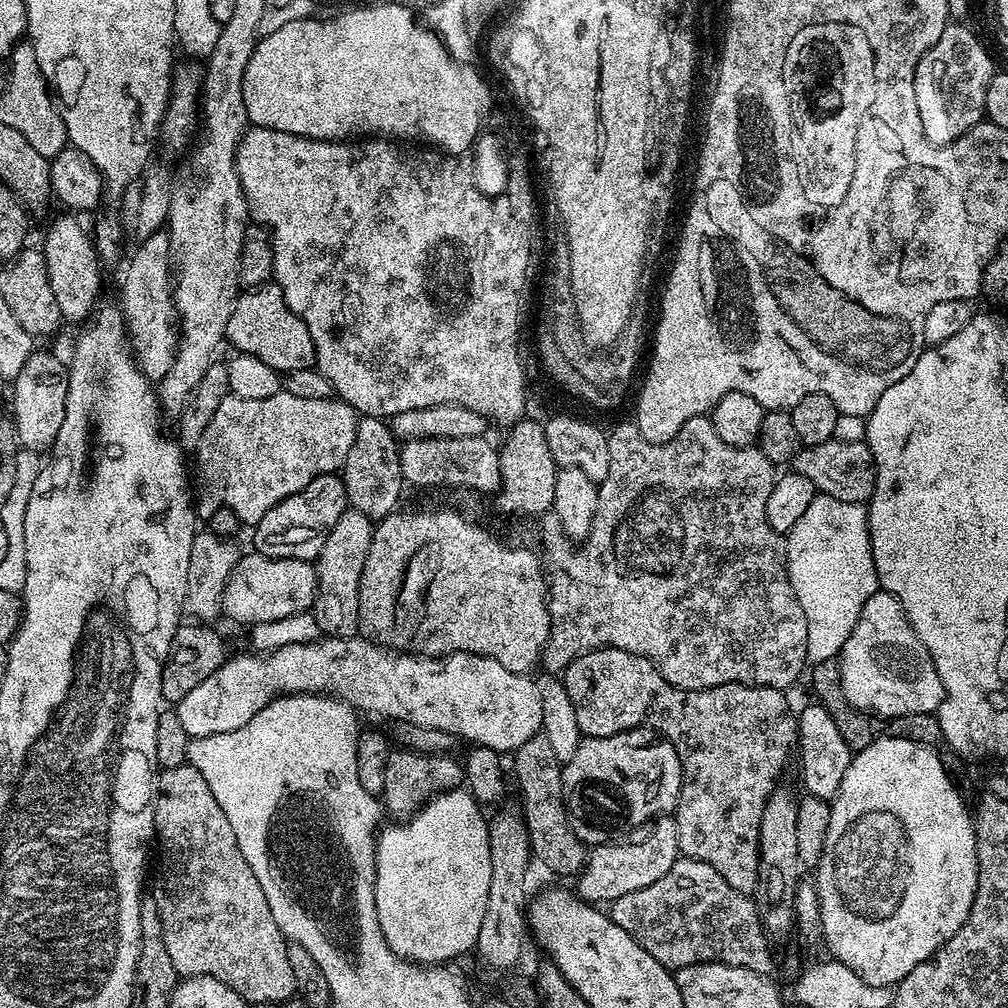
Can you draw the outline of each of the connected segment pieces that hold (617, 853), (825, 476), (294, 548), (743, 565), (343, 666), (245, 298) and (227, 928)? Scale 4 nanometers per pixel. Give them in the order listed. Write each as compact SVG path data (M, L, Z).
M671 815L659 817L651 828L652 833L637 844L609 842L595 845L587 853L586 863L575 881L577 884L574 888L580 899L600 906L603 905L603 900L611 902L622 898L622 894L634 894L634 890L642 890L642 886L658 882L658 878L662 878L662 874L666 874L666 870L674 866L681 850L678 846L676 822Z
M835 438L801 447L790 461L791 467L814 482L817 493L838 498L842 502L867 505L876 485L876 463L864 440L837 440Z
M339 475L319 476L310 482L298 494L290 494L282 502L278 502L254 526L256 532L252 540L256 543L255 551L261 556L274 558L294 558L295 560L315 561L320 555L322 546L326 546L326 538L330 538L330 530L334 530L334 522L342 518L345 508L349 507L348 495L343 479Z
M707 415L690 418L690 422L678 430L676 437L665 444L651 444L642 438L635 423L620 424L616 429L611 429L608 445L610 470L598 484L600 493L592 535L583 541L581 548L584 549L573 554L572 569L569 572L556 572L553 576L551 573L550 576L552 589L548 593L548 613L552 619L552 629L544 647L542 668L550 672L548 674L560 674L570 666L570 662L574 662L574 658L582 654L596 648L617 648L646 657L660 671L662 678L666 678L666 682L691 692L723 684L788 690L808 664L806 614L802 614L802 606L798 606L798 598L790 586L785 537L776 532L770 522L766 522L766 498L770 498L774 465L760 453L759 447L735 448L722 442L722 438L718 438L718 430L714 430Z
M329 636L318 640L309 640L307 644L287 644L281 648L265 651L263 654L252 655L256 656L236 656L233 660L232 657L225 659L224 665L218 670L214 670L214 674L210 674L210 678L198 682L198 686L194 686L194 690L190 690L190 694L186 694L186 698L182 698L179 704L175 705L174 711L178 714L178 722L182 722L182 727L186 730L186 734L190 738L224 736L228 732L233 732L242 726L246 726L246 722L250 722L250 718L254 718L254 714L258 714L272 700L277 700L280 696L299 696L301 694L327 694L337 700L345 700L351 708L356 709L357 713L364 714L364 712L369 712L372 716L385 716L386 719L392 720L391 722L413 724L414 726L422 726L423 728L433 728L434 730L450 732L453 737L460 739L461 736L462 739L469 740L467 742L469 745L493 748L495 752L501 754L507 754L507 752L508 754L515 753L516 749L522 746L522 742L526 742L541 731L541 685L537 682L535 684L535 682L531 680L533 678L531 675L523 672L515 672L514 670L506 670L506 666L502 666L498 662L494 662L485 656L475 656L472 652L456 652L453 656L430 656L425 658L415 654L397 652L390 648L383 648L382 645L376 644L373 640L367 638Z
M275 282L241 291L232 305L224 336L227 343L229 340L236 347L237 353L245 352L254 358L262 358L266 366L281 374L310 368L316 363L316 347L310 338L310 330L306 330L306 322L286 306L286 298Z
M186 762L182 766L166 768L159 773L158 795L154 800L154 826L156 827L155 843L160 843L160 865L156 868L156 881L153 882L152 888L150 884L150 894L156 900L158 914L162 918L162 934L166 942L166 951L170 954L170 962L174 962L177 977L213 976L226 986L230 986L230 990L234 990L249 1005L276 1004L279 1000L287 1002L293 999L296 996L296 984L287 953L289 941L284 939L278 922L274 922L274 914L270 914L270 902L266 902L266 894L262 894L262 886L258 886L258 878L254 878L254 870L250 870L246 858L242 858L238 850L234 829L230 826L226 814L222 814L222 806L218 806L218 798L214 798L210 786L206 786L206 778L202 778L197 768Z

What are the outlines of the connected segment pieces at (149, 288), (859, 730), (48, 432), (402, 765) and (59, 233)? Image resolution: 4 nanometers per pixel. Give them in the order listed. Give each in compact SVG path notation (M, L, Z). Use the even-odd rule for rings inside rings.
M164 230L143 237L124 272L124 285L120 288L118 301L134 349L134 359L140 371L152 382L159 382L166 375L176 359L178 343L178 332L174 327L174 280L168 238L169 233Z
M827 660L811 665L812 671L812 692L815 699L834 718L834 726L838 726L842 738L846 738L846 746L852 749L853 753L861 752L866 746L870 746L875 740L881 739L882 733L890 738L902 738L915 744L925 744L927 748L938 749L938 755L942 766L947 770L948 775L953 778L959 778L964 772L965 757L959 756L958 753L944 743L942 726L940 725L939 715L927 712L926 714L906 714L905 716L889 716L886 723L883 719L877 718L871 712L864 712L860 708L855 708L846 698L842 690L842 674L840 666L836 660ZM884 724L888 724L884 728ZM884 728L884 730L883 730Z
M33 351L26 366L22 366L22 374L18 374L11 388L10 416L14 421L19 447L39 454L47 453L58 438L58 430L62 430L62 418L66 418L68 369L65 361L60 361L48 352Z
M397 747L390 754L386 762L386 786L382 793L382 804L392 818L407 818L415 816L425 804L434 796L442 792L451 792L459 789L465 783L464 769L459 759L455 760L452 754L437 754L435 752L414 752L410 748Z
M72 214L64 215L68 216L58 217L44 236L44 244L42 243L44 265L48 270L61 317L68 319L69 316L72 320L87 321L90 313L97 307L96 299L100 296L102 261L96 254L93 237L89 233L88 236L84 233L83 226L76 221L79 219ZM88 311L90 311L89 316Z

